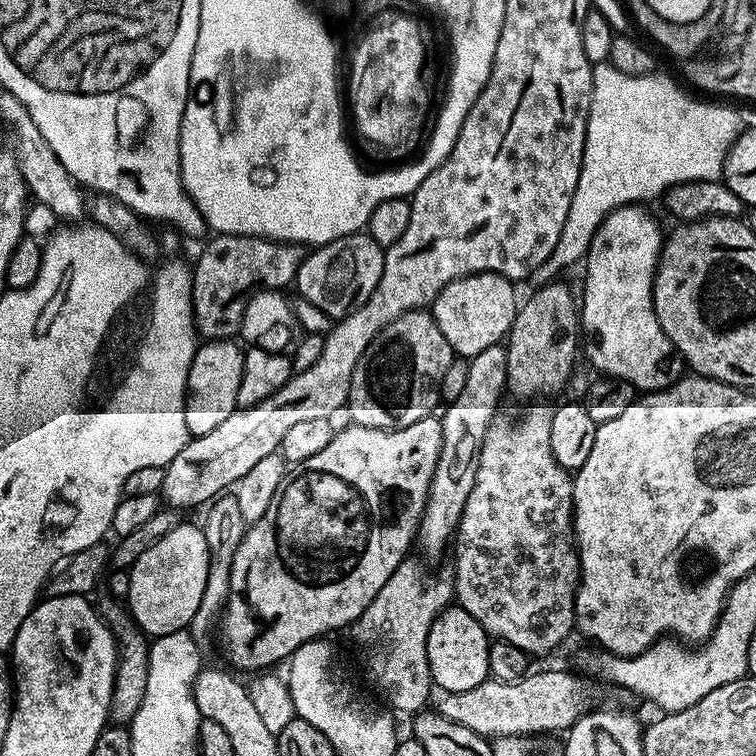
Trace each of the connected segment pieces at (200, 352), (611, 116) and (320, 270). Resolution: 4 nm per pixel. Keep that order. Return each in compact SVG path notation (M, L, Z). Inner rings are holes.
M235 339L210 340L197 347L188 371L188 393L184 396L186 430L189 437L210 434L210 430L222 426L222 422L226 422L226 418L230 418L230 414L237 411L244 354L245 349Z
M607 62L597 64L592 70L592 101L588 107L588 129L586 130L586 142L584 143L584 157L582 158L582 166L578 174L578 186L574 190L574 198L570 202L570 214L566 214L566 226L562 226L562 238L558 238L558 246L554 246L552 251L552 260L577 260L583 261L588 255L588 247L594 238L594 234L598 230L601 222L608 217L616 208L625 206L636 206L640 200L652 200L663 197L668 189L677 184L696 183L699 180L715 180L719 181L724 175L724 159L728 153L728 147L736 141L736 137L742 131L742 123L740 124L740 116L732 108L727 108L724 104L707 104L704 100L691 100L674 81L668 76L656 76L657 74L649 74L647 76L631 76L630 74L622 74L622 70L618 70L612 64Z
M367 231L352 232L328 244L313 247L300 263L294 281L295 291L305 296L318 310L326 310L333 318L349 316L360 304L365 304L382 278L385 249Z

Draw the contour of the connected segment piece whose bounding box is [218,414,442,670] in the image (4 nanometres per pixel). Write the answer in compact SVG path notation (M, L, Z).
M433 414L414 422L414 426L406 426L389 430L386 428L367 428L361 424L349 423L348 428L344 428L333 435L330 446L319 454L314 454L314 458L306 458L306 462L295 465L296 472L285 479L284 484L274 494L274 502L270 502L270 510L262 514L262 518L256 520L255 524L247 529L245 536L238 546L237 554L234 556L232 566L232 578L230 580L231 592L228 595L227 604L224 605L222 615L218 620L218 630L220 626L220 636L224 639L224 648L228 651L228 660L236 668L256 668L254 670L268 670L281 660L287 661L298 646L306 642L323 637L324 632L332 632L335 628L347 629L355 624L356 620L374 602L378 590L386 586L390 574L409 555L408 547L413 547L420 530L420 519L426 506L428 497L428 487L434 478L434 466L438 466L438 454L442 450L442 426L440 416Z

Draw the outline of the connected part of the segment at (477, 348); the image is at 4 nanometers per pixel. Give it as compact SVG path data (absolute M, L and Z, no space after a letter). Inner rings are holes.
M475 272L459 276L437 294L430 305L432 317L442 330L442 338L450 342L457 357L471 358L490 346L500 344L512 328L518 311L517 285L496 272Z

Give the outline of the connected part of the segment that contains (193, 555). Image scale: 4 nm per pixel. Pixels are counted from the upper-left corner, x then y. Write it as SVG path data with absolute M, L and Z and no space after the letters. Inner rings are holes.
M182 522L165 537L142 552L130 566L130 592L126 606L133 623L145 635L155 638L189 627L204 594L209 574L209 546L201 525Z

